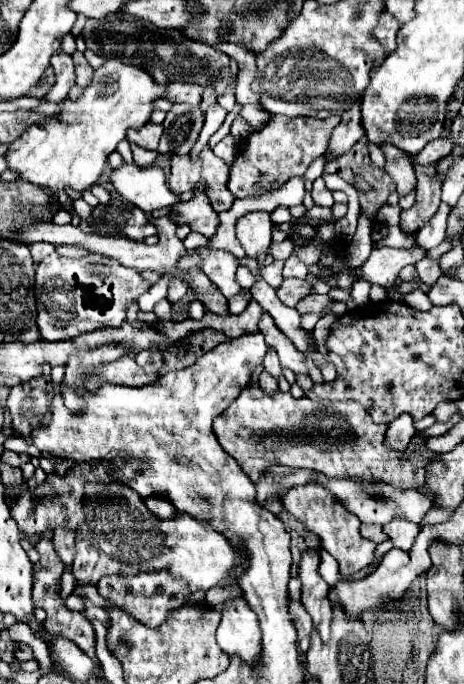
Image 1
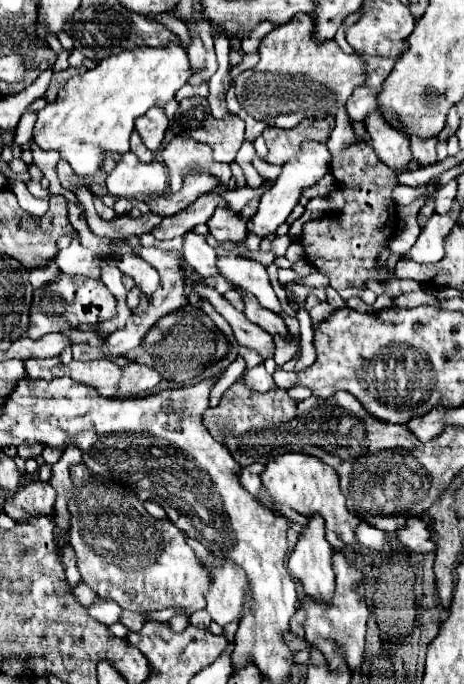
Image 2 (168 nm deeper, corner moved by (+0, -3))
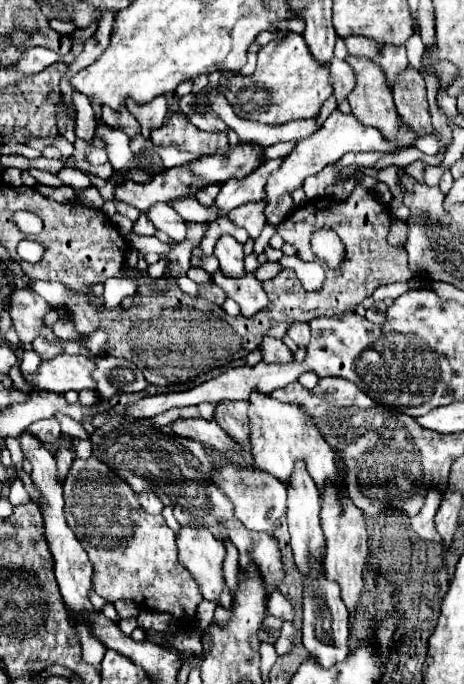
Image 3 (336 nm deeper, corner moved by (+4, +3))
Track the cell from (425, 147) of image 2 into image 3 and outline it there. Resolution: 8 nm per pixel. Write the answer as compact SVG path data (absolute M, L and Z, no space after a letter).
M415 68L403 70L393 88L393 98L397 112L401 116L401 122L407 124L415 132L415 136L427 136L433 134L433 124L431 124L431 114L429 114L429 104L427 104L427 92L425 92L425 82L421 74Z

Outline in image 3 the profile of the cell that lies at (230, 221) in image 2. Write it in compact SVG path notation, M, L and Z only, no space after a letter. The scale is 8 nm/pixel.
M253 202L253 204L243 204L239 208L233 208L227 218L235 224L247 230L251 238L257 238L265 226L265 216L263 216L265 202Z

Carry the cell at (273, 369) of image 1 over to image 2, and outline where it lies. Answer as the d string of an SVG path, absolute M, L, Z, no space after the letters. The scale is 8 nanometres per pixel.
M279 334L273 336L273 338L275 338L275 344L277 344L273 360L277 362L277 366L283 366L287 360L295 358L295 354L299 352L299 342L293 340L293 338L283 338Z

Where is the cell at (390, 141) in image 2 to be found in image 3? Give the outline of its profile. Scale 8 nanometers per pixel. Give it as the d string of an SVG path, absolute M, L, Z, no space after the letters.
M347 56L347 62L351 64L351 68L353 68L353 72L355 72L355 78L357 78L355 88L353 88L353 92L349 94L349 98L347 98L349 104L351 104L351 112L355 114L355 118L357 118L359 122L377 128L377 130L383 134L383 138L387 138L387 140L395 138L395 134L399 132L399 126L401 126L401 118L399 118L397 110L395 110L393 94L391 94L391 88L387 86L387 82L385 82L383 70L381 70L375 62L371 62L371 60L367 60L367 58Z

